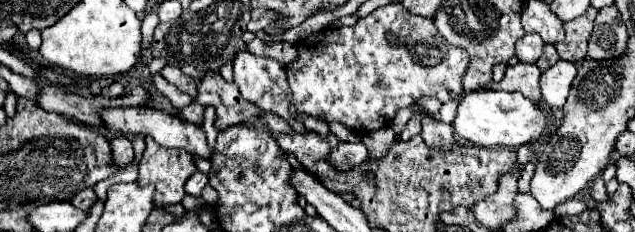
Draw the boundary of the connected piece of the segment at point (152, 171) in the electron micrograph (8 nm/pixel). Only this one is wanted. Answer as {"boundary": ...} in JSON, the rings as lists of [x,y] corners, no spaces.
{"boundary":[[[146,136],[146,150],[140,162],[138,184],[156,186],[156,206],[178,204],[186,196],[184,184],[196,172],[194,156],[180,148],[162,148]]]}

